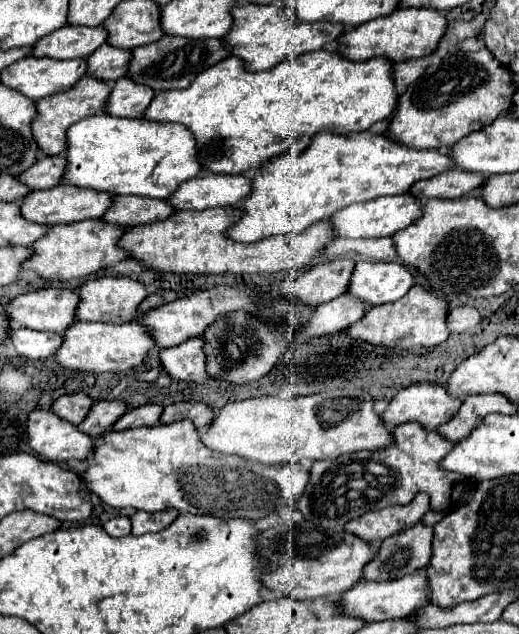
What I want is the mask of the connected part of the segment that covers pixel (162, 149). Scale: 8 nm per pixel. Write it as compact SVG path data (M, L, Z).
M93 115L67 129L67 167L61 183L111 195L141 195L167 199L179 183L195 177L201 167L195 159L195 139L183 125L147 119Z

